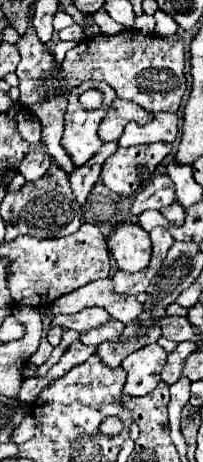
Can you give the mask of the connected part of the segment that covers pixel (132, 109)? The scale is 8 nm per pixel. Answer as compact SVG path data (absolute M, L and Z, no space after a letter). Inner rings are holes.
M114 99L98 127L98 137L102 141L118 141L126 123L130 123L130 121L148 123L150 119L152 119L152 115L148 111L144 111L142 107L138 107L136 103L126 101L126 99Z

